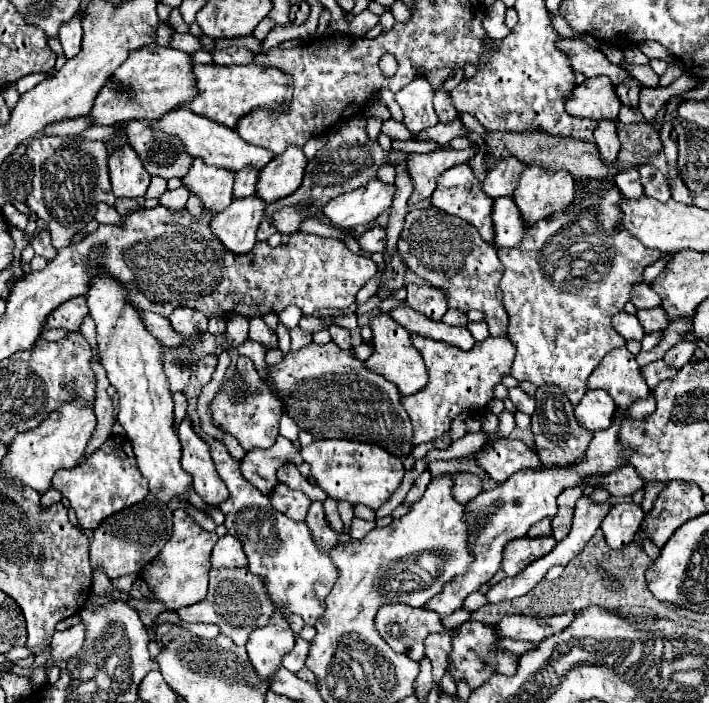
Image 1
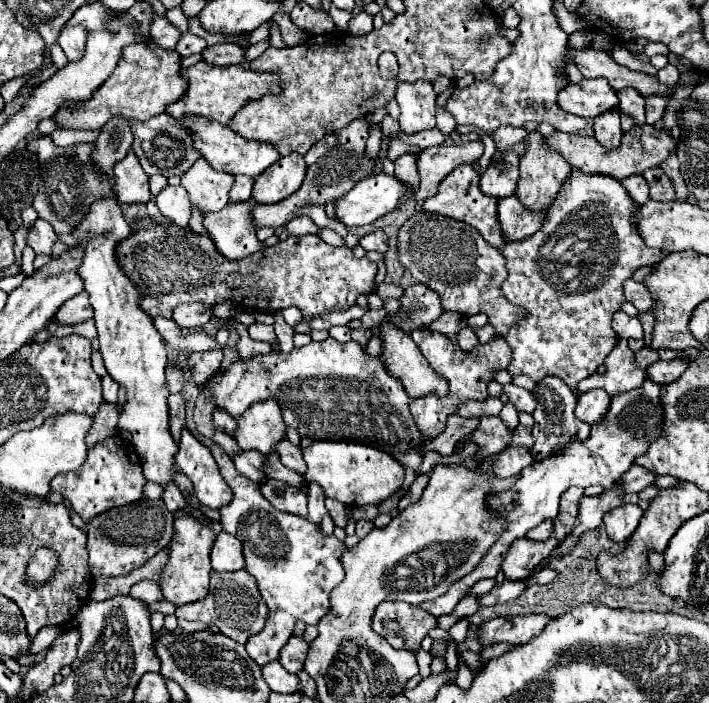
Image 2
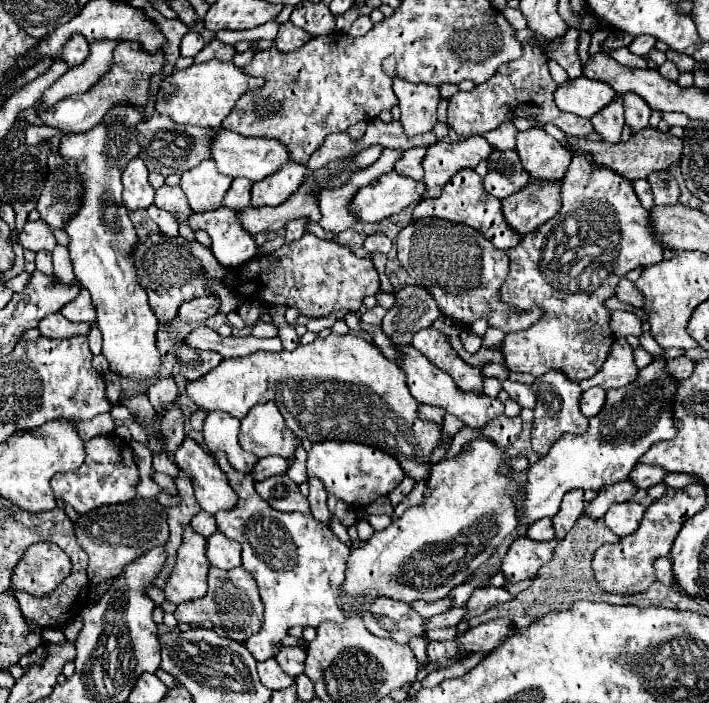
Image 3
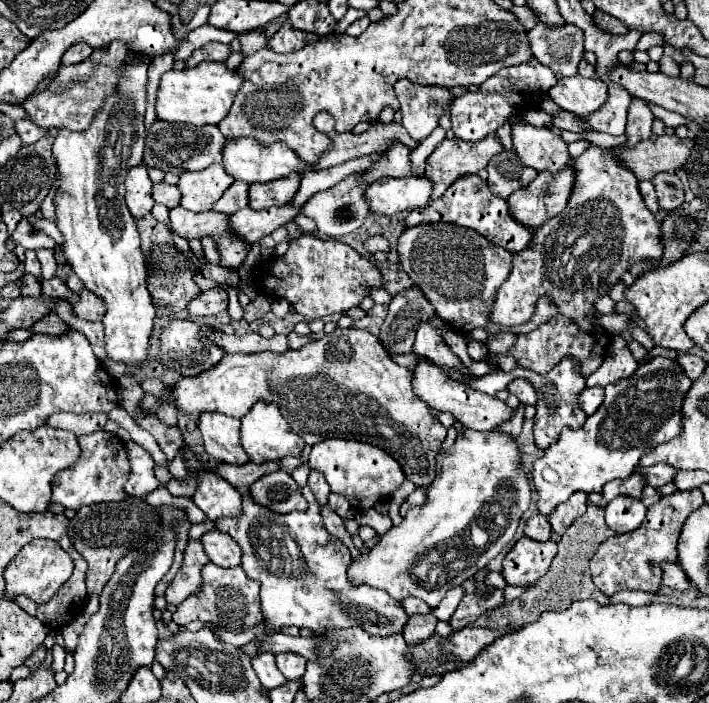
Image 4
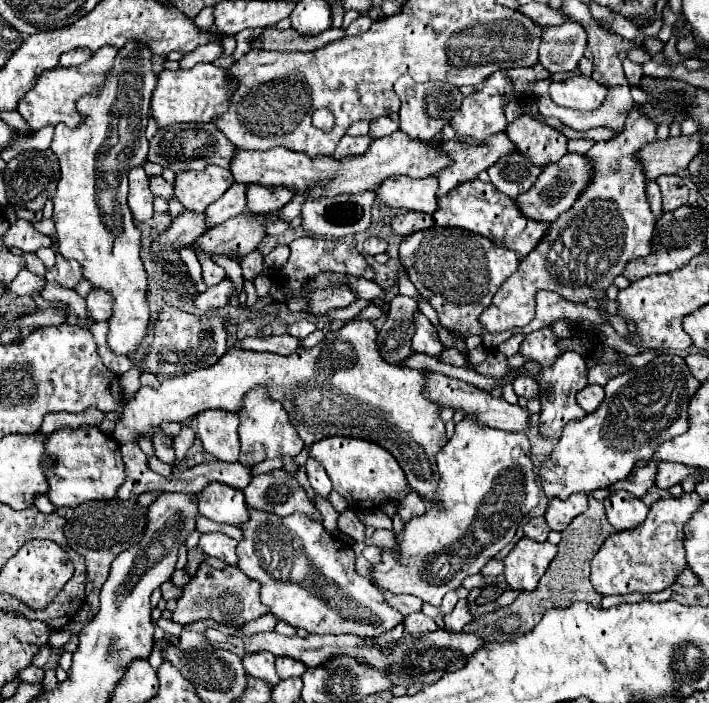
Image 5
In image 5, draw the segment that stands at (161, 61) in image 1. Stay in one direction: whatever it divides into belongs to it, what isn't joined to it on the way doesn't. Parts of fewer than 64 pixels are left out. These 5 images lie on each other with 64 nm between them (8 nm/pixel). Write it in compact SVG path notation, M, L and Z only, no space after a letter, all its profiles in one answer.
M106 46L106 48L100 48L100 52L92 54L92 58L86 64L74 66L74 68L56 66L50 72L44 72L36 80L36 86L20 100L20 104L18 104L20 116L28 122L28 126L32 130L40 130L40 128L44 128L48 124L54 126L58 122L64 122L66 126L74 128L76 124L80 124L80 114L76 112L76 100L80 96L100 88L100 84L104 82L104 76L112 70L114 56L116 56L116 48Z

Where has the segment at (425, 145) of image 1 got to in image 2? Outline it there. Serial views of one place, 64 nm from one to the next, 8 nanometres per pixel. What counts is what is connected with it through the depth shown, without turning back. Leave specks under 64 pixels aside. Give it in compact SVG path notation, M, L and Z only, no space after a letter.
M394 140L394 142L390 144L388 152L386 152L386 158L394 162L396 158L400 158L400 156L402 156L402 154L406 154L406 152L420 152L420 148L410 146L410 144L404 144L404 142L400 142L400 140Z

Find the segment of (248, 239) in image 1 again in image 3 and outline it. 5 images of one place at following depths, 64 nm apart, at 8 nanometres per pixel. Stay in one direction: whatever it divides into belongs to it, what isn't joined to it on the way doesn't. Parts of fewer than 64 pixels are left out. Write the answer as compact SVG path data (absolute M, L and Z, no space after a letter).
M218 208L212 212L188 216L190 230L208 232L216 260L226 264L230 270L238 270L240 264L252 260L252 256L258 252L254 238L240 226L236 214L238 212L232 208Z

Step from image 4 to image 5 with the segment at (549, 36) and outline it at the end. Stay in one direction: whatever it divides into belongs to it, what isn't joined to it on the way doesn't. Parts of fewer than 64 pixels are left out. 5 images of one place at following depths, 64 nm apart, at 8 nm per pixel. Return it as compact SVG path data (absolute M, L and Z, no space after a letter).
M576 22L544 28L546 34L540 48L540 64L552 74L574 70L588 44L586 32Z

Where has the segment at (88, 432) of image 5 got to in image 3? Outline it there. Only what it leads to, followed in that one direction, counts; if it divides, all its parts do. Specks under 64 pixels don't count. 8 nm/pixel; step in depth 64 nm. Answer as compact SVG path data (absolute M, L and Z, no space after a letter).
M94 436L86 444L86 460L76 472L56 474L52 478L52 490L56 500L62 500L64 504L70 504L78 514L84 514L88 510L106 506L106 504L120 504L128 502L136 496L134 484L138 482L138 468L132 458L132 448L128 442L124 442L120 436Z

